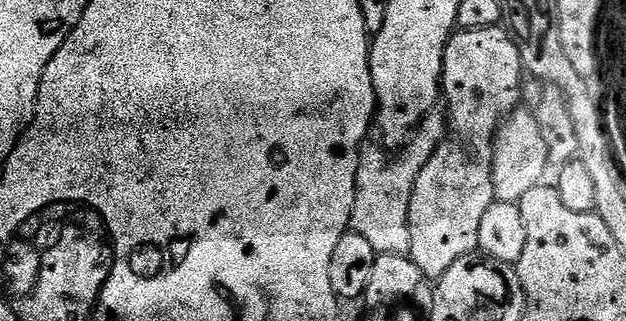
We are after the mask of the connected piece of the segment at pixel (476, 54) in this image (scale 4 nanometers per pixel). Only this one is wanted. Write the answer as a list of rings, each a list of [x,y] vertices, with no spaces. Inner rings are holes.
[[[496,25],[485,29],[456,30],[451,36],[443,58],[443,82],[441,95],[451,108],[445,111],[449,124],[449,137],[444,138],[434,153],[429,157],[425,169],[413,185],[409,201],[409,254],[411,260],[424,277],[438,281],[461,257],[472,254],[479,246],[481,221],[489,210],[489,205],[496,202],[495,182],[491,168],[495,166],[495,137],[499,134],[499,124],[520,106],[522,77],[525,74],[522,54],[518,42],[511,32]]]

